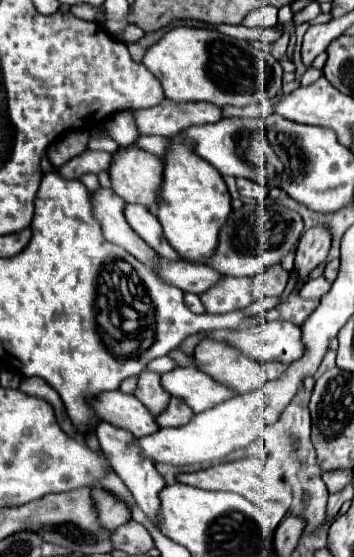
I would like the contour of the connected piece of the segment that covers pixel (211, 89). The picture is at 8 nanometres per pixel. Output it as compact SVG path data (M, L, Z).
M175 28L167 32L157 44L153 44L143 64L153 72L153 76L161 82L165 98L181 104L181 102L211 102L215 106L249 106L259 104L261 100L271 100L277 96L283 84L283 68L281 68L281 82L279 74L273 78L273 56L267 52L261 52L253 48L245 40L237 40L231 36L225 36L217 30L201 30L201 28Z

